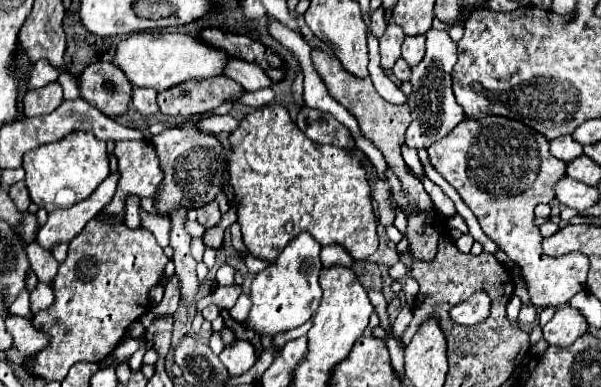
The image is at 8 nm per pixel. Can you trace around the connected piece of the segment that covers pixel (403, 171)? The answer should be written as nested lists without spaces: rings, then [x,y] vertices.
[[[314,51],[314,53],[312,53],[312,61],[314,61],[314,67],[316,67],[318,75],[320,75],[322,81],[326,83],[330,95],[332,95],[338,103],[342,103],[342,105],[358,119],[362,135],[364,135],[366,139],[370,139],[370,141],[382,151],[382,155],[384,155],[388,167],[392,167],[392,169],[398,173],[398,177],[402,177],[402,187],[406,189],[406,197],[410,197],[410,201],[414,201],[414,205],[418,205],[418,207],[422,207],[422,209],[432,209],[434,205],[432,205],[430,195],[424,191],[422,183],[408,171],[408,165],[404,165],[402,155],[400,155],[402,137],[404,137],[404,133],[406,133],[406,129],[408,129],[408,125],[410,125],[410,119],[412,119],[410,107],[408,107],[408,105],[392,105],[392,103],[384,101],[384,99],[376,93],[376,89],[374,89],[372,81],[370,81],[370,77],[358,79],[358,77],[346,73],[346,71],[342,69],[342,65],[338,65],[338,59],[334,59],[332,55]]]

